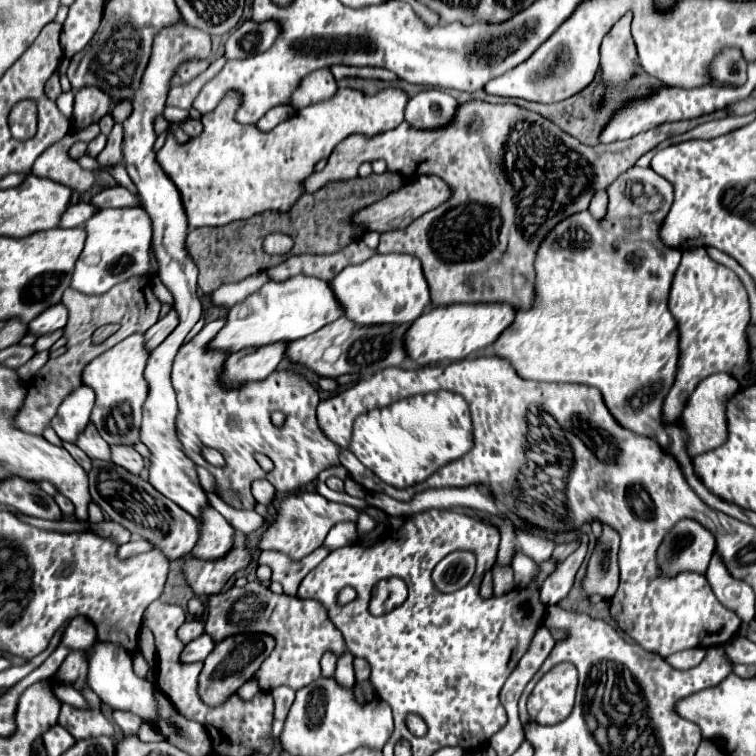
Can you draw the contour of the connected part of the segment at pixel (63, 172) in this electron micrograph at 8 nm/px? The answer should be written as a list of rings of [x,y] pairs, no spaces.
[[[97,123],[86,127],[86,129],[68,131],[64,139],[50,145],[46,149],[46,153],[42,153],[38,157],[38,161],[34,161],[32,173],[38,175],[38,177],[48,177],[48,179],[54,179],[58,183],[64,183],[64,185],[72,187],[74,199],[78,199],[80,193],[88,191],[94,185],[94,173],[84,171],[74,159],[70,159],[68,149],[72,147],[74,141],[90,141],[98,133],[100,131],[98,131]]]

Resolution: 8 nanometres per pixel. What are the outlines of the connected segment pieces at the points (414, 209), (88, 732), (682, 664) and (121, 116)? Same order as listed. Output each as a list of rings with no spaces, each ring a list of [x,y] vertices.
[[[424,175],[424,177],[416,177],[412,181],[408,181],[402,189],[390,193],[388,197],[384,197],[382,201],[370,205],[370,209],[364,209],[358,215],[358,221],[364,221],[368,231],[392,231],[392,229],[404,229],[408,227],[414,219],[418,219],[420,215],[424,215],[426,211],[432,211],[436,207],[440,207],[442,203],[446,203],[450,199],[452,189],[448,187],[446,181],[442,181],[436,175]]]
[[[88,687],[80,689],[80,693],[88,701],[88,709],[62,705],[60,715],[58,715],[58,725],[68,729],[74,735],[74,739],[88,739],[88,737],[98,737],[98,735],[112,737],[114,727],[112,723],[108,723],[108,719],[100,711],[100,705],[102,705],[100,697]]]
[[[686,649],[682,653],[674,653],[666,657],[666,663],[678,671],[692,669],[692,663],[700,663],[704,659],[704,649]]]
[[[122,101],[122,103],[118,103],[118,105],[114,107],[112,117],[114,117],[116,123],[124,123],[124,121],[130,117],[130,113],[132,113],[132,103],[130,103],[130,101]]]

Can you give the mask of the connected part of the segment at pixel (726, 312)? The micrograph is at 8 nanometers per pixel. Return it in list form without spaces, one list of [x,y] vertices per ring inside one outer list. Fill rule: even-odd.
[[[704,247],[684,249],[680,267],[674,273],[668,293],[668,309],[680,331],[680,379],[674,382],[662,406],[666,423],[680,419],[686,399],[694,393],[704,377],[714,373],[730,373],[740,387],[750,385],[750,345],[746,328],[750,321],[749,300],[742,281],[728,267],[712,261]]]

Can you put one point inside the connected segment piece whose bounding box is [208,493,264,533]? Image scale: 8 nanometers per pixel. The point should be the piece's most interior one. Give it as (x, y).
(247, 521)

